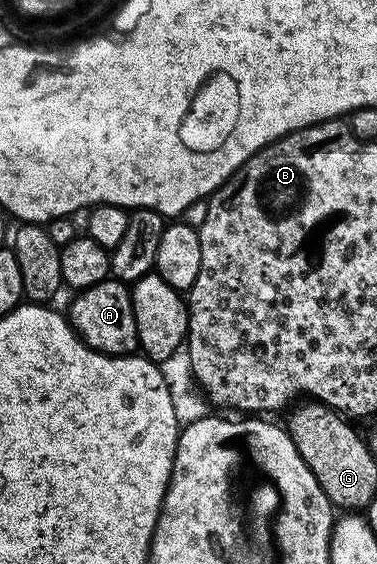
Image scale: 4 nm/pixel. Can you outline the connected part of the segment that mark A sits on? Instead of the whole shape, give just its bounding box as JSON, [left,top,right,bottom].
[68,276,139,356]

